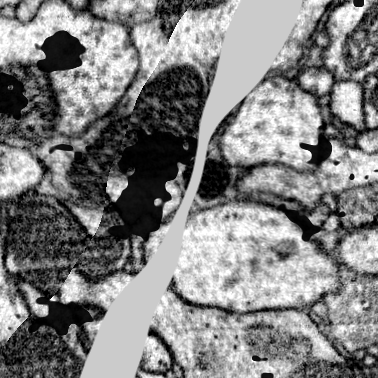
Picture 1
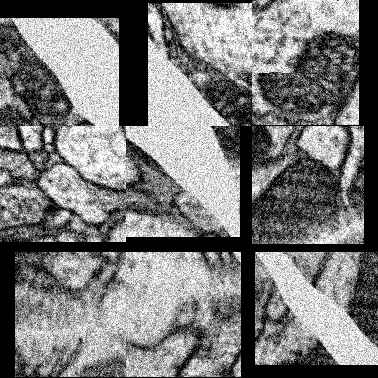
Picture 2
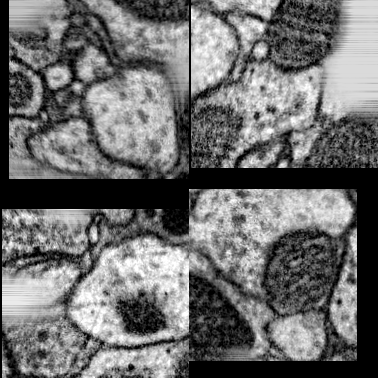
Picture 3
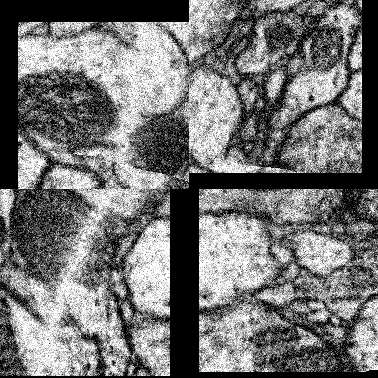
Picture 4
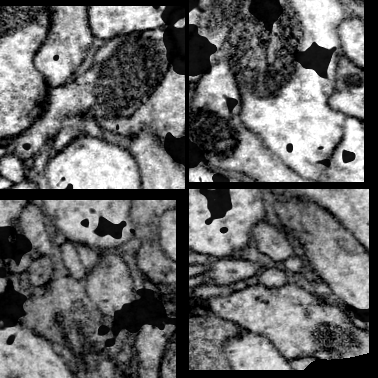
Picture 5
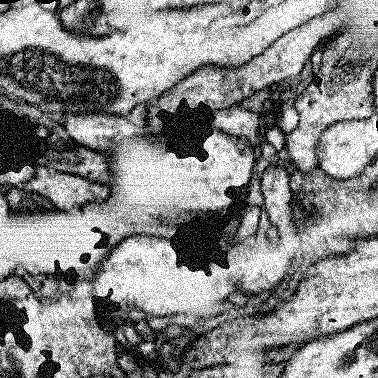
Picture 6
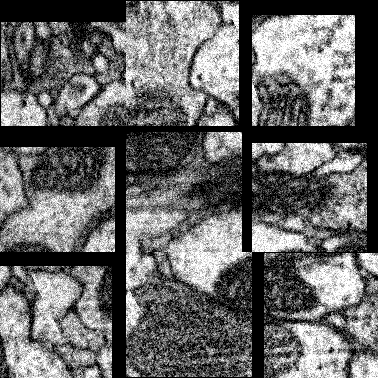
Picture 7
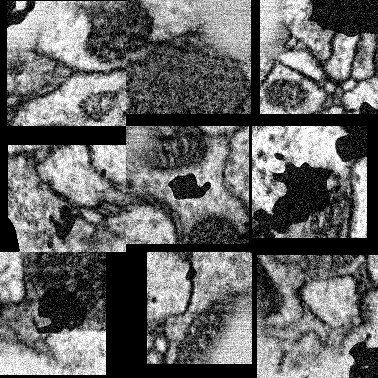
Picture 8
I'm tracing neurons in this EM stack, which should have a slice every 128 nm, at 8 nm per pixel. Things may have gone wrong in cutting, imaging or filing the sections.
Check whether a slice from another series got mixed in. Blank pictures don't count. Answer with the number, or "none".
none

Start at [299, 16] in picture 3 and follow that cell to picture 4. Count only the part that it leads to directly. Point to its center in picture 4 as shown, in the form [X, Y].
[56, 236]

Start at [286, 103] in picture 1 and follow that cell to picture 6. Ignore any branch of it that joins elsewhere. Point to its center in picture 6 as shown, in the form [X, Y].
[201, 171]

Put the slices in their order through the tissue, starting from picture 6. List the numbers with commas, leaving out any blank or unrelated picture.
6, 5, 4, 2, 1, 3, 8, 7

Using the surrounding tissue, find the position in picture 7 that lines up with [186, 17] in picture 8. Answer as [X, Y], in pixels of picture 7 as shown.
[175, 268]

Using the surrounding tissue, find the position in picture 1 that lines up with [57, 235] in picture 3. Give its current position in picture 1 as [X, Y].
[376, 204]

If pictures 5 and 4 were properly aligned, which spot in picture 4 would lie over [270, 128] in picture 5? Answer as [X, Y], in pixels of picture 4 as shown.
[154, 96]

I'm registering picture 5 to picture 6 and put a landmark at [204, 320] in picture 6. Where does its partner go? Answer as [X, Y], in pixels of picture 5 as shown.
[41, 221]

